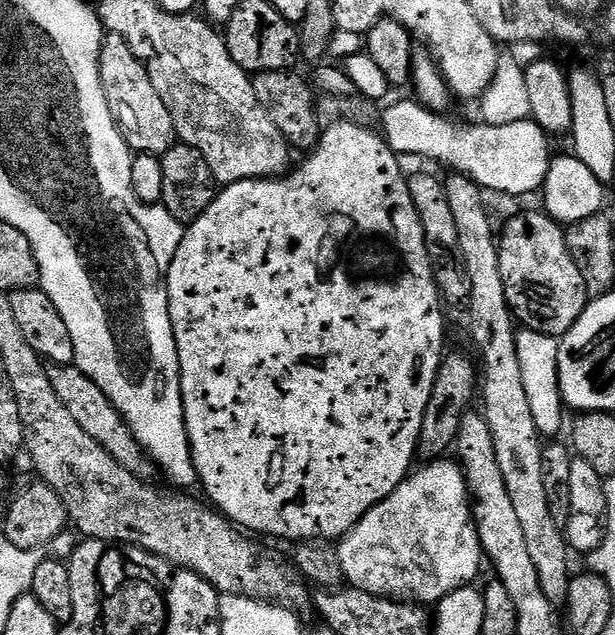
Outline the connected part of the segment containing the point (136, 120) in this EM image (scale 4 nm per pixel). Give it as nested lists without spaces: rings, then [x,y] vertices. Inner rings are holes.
[[[108,33],[100,44],[100,84],[106,93],[106,105],[110,105],[110,113],[126,141],[126,145],[134,153],[141,155],[162,156],[177,142],[174,129],[174,117],[170,117],[170,109],[166,109],[166,101],[158,97],[158,89],[154,89],[154,81],[150,81],[144,62],[126,45],[122,37]]]

